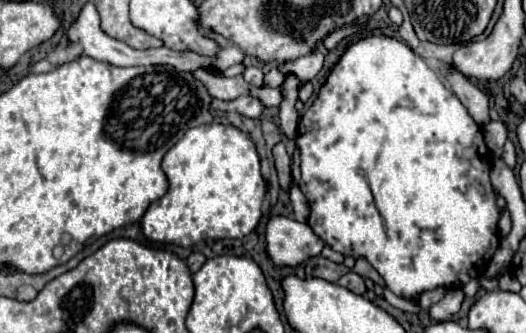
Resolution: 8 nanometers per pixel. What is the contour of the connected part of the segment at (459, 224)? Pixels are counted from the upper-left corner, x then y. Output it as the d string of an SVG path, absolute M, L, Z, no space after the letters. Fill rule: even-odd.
M372 35L352 43L342 53L338 63L332 67L326 83L320 87L312 105L302 113L298 121L296 149L300 151L300 169L302 169L302 179L298 185L310 205L308 225L312 225L314 233L320 235L322 241L330 245L334 251L342 255L352 255L352 257L366 257L372 263L372 267L382 275L384 283L394 295L412 301L416 295L436 287L446 287L446 289L462 287L470 279L476 279L478 275L482 275L488 261L496 253L498 249L496 229L498 229L500 211L496 205L496 193L488 177L490 151L484 143L482 131L472 121L472 117L468 115L464 105L458 101L458 97L424 63L424 59L418 57L404 41L398 41L394 37L384 37L384 35Z

